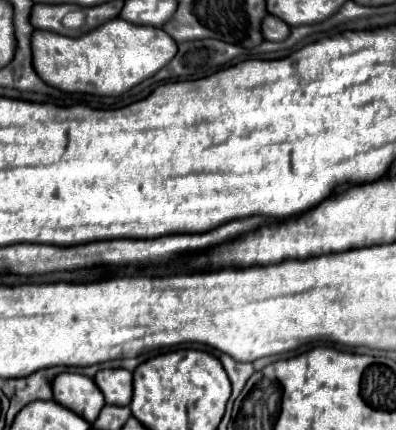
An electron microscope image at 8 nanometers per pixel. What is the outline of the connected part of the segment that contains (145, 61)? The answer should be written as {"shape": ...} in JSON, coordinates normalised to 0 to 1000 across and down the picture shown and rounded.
{"shape":[[[295,40],[194,91],[154,86],[129,72],[88,72],[78,114],[83,156],[119,198],[164,216],[290,226],[407,165],[447,123],[447,100],[396,63],[336,58]]]}

